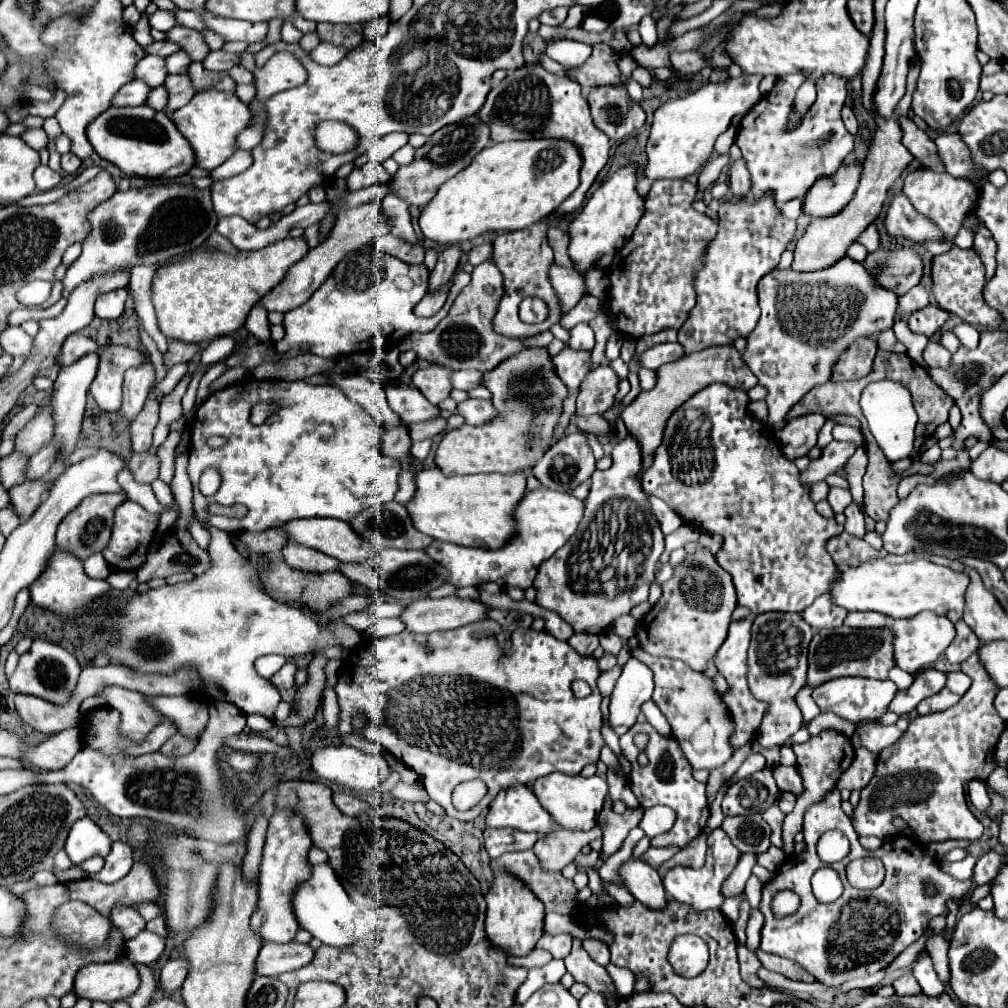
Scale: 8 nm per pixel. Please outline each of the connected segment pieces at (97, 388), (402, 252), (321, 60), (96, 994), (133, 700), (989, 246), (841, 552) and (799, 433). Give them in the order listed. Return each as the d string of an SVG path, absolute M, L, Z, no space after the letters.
M123 346L99 348L99 358L99 372L89 392L103 412L117 412L121 408L121 388L125 370L141 366L145 358L141 352Z
M383 234L373 240L373 246L377 246L381 252L387 252L407 264L423 264L425 250L421 246L411 246L405 240L393 236L393 234Z
M321 42L317 48L313 48L313 50L309 52L309 58L311 58L313 62L317 62L317 64L333 66L333 64L337 64L345 54L347 54L345 48L339 48L339 46Z
M119 958L115 962L87 964L75 976L77 998L115 1002L123 1000L139 988L139 974L133 962Z
M105 686L99 694L109 702L109 706L121 712L123 722L119 724L119 734L131 742L143 742L155 724L163 720L163 714L149 706L139 692L121 686Z
M979 228L977 230L977 236L975 236L975 244L973 248L979 252L983 264L985 264L985 270L987 270L987 278L993 276L995 272L995 252L997 252L997 244L991 236L991 232L987 228Z
M841 532L833 538L827 540L825 544L829 556L833 558L835 564L841 564L841 566L859 566L867 560L877 560L877 558L883 558L883 548L881 550L873 550L863 538L855 538L847 532Z
M805 414L789 420L781 430L777 430L783 454L789 460L797 456L807 456L807 452L817 444L817 434L823 428L823 424L823 414Z

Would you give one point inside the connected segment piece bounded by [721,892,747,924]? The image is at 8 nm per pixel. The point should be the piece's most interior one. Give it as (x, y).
(731, 907)

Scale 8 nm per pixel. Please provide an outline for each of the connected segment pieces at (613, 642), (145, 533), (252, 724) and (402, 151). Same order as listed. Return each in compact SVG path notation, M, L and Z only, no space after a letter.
M605 630L603 634L599 634L599 640L601 640L601 646L605 648L605 652L611 652L613 656L617 656L623 646L623 638L613 634L613 630Z
M127 500L123 506L119 506L115 510L111 540L103 548L103 556L105 556L107 564L115 570L139 570L147 560L147 550L149 550L149 544L157 532L157 526L159 526L159 516L147 512L137 502Z
M247 716L247 726L253 732L263 732L263 730L269 730L273 726L273 720L267 720L263 716Z
M405 144L403 148L399 148L395 154L393 154L393 160L399 164L399 166L407 166L411 164L415 158L415 148L411 144Z

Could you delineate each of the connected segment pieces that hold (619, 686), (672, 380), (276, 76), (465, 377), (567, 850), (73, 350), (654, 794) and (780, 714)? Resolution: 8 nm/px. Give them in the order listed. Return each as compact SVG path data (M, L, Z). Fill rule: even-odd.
M629 658L623 672L615 684L609 702L609 722L611 726L631 728L637 722L639 706L651 700L653 694L653 672L647 664L637 658Z
M727 346L727 348L707 348L695 354L687 354L677 362L669 362L665 366L661 366L657 370L657 386L649 392L641 392L637 396L637 400L633 400L627 408L623 408L621 418L627 426L627 430L639 440L641 448L643 448L643 466L649 468L655 448L661 444L663 438L663 428L667 418L671 416L671 412L675 408L679 408L679 404L683 404L683 400L687 400L689 396L693 396L695 392L699 392L701 388L705 388L707 384L713 382L723 382L727 386L733 388L753 388L757 386L757 378L755 374L747 368L747 364L743 362L741 354L737 352L735 346Z
M277 52L263 68L255 68L257 98L263 102L279 90L299 86L307 80L305 68L289 52Z
M459 370L451 374L451 384L453 388L459 388L459 390L471 390L479 386L479 376L481 372L477 370Z
M599 826L589 832L569 832L563 828L555 828L551 836L545 836L543 840L535 842L533 852L545 872L561 872L569 862L573 862L573 858L583 846L601 836L603 834Z
M71 334L67 336L61 352L59 352L59 364L73 364L75 360L79 360L79 356L85 356L87 352L97 350L97 344L81 334Z
M635 724L635 728L631 728L627 734L623 734L619 738L619 746L623 756L631 762L631 776L629 776L629 788L633 790L633 794L639 798L641 804L665 804L675 808L677 812L677 822L675 826L667 832L667 834L659 834L655 838L651 838L651 846L679 846L685 848L691 840L695 840L707 818L709 818L709 806L707 806L707 798L705 798L705 784L697 782L691 776L691 766L687 764L687 760L683 758L683 754L679 752L679 744L675 744L673 738L661 738L655 728L651 724ZM643 732L647 734L647 746L645 746L645 754L649 758L649 766L647 768L639 768L637 764L637 750L635 750L635 734Z
M765 612L759 614L753 622L753 638L747 660L747 684L757 700L769 704L757 734L759 744L765 748L785 744L787 738L805 724L803 714L795 702L795 694L807 682L807 646L811 636L811 626L807 626L799 614Z

